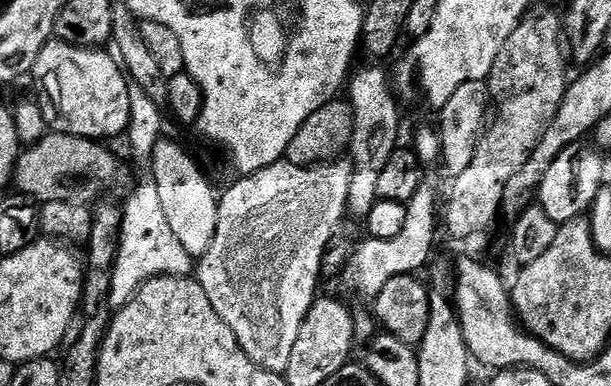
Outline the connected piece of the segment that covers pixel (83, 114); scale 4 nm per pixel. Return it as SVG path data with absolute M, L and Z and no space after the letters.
M58 39L48 41L33 70L39 88L37 102L48 130L74 137L107 139L126 134L129 127L129 78L106 48L86 49Z

